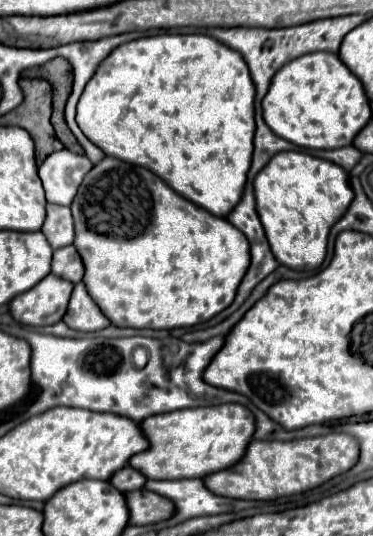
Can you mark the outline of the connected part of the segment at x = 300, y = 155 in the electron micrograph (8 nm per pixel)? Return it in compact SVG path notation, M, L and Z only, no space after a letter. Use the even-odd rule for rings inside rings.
M280 152L274 154L274 158L258 172L254 180L254 198L256 198L256 212L266 230L266 238L270 242L272 254L278 258L280 264L288 268L308 270L308 268L318 268L324 262L328 232L350 206L354 192L348 184L346 170L340 168L338 164L304 152Z

